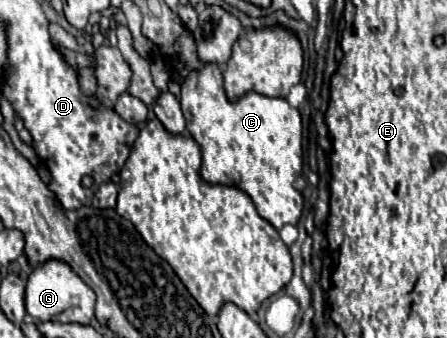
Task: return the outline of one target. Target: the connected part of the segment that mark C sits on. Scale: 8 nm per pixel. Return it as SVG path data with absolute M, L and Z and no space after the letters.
M203 65L199 73L191 73L181 87L181 109L187 119L187 131L201 147L203 163L201 177L209 183L235 185L251 197L257 213L269 221L277 231L285 225L297 225L303 211L303 197L293 187L295 179L301 175L301 115L281 97L265 97L249 91L241 101L229 103L223 91L223 75L217 65Z

